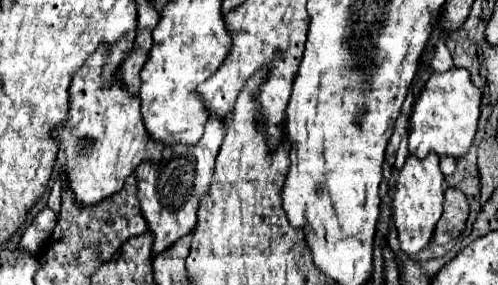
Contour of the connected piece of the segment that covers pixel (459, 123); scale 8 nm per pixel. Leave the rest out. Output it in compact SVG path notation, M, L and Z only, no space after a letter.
M452 67L444 73L432 73L412 105L410 129L408 129L408 151L418 159L424 159L430 151L438 155L460 157L468 151L480 115L480 91L470 81L466 69Z

